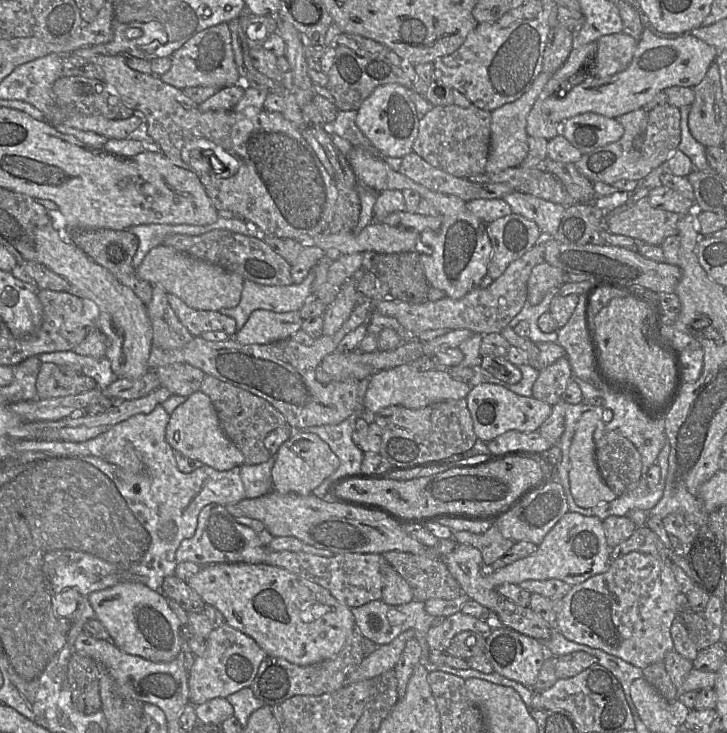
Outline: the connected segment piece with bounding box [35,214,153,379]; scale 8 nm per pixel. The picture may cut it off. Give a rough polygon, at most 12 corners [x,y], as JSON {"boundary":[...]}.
{"boundary":[[57,229],[35,233],[37,260],[99,309],[118,378],[149,371],[146,305]]}

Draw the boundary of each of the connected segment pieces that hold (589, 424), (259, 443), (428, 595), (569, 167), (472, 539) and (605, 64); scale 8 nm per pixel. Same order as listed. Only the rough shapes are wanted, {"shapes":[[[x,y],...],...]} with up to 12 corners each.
{"shapes":[[[585,411],[569,450],[570,491],[581,508],[617,497],[597,467],[596,413]],[[211,375],[210,398],[245,464],[272,457],[264,445],[287,424],[265,399]],[[400,551],[382,555],[413,600],[453,600],[460,584],[441,560]],[[546,158],[575,203],[594,203],[593,182],[573,163]],[[495,523],[483,534],[458,531],[458,544],[481,552],[491,566],[515,543]],[[624,32],[600,37],[596,77],[610,77],[632,61],[637,42]]]}

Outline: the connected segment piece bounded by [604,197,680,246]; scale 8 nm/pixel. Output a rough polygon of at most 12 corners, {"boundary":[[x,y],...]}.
{"boundary":[[644,197],[606,216],[615,235],[660,246],[678,234],[677,213]]}

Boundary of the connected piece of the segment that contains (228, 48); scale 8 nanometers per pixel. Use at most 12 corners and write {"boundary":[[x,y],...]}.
{"boundary":[[228,23],[196,33],[159,78],[181,90],[240,84]]}

